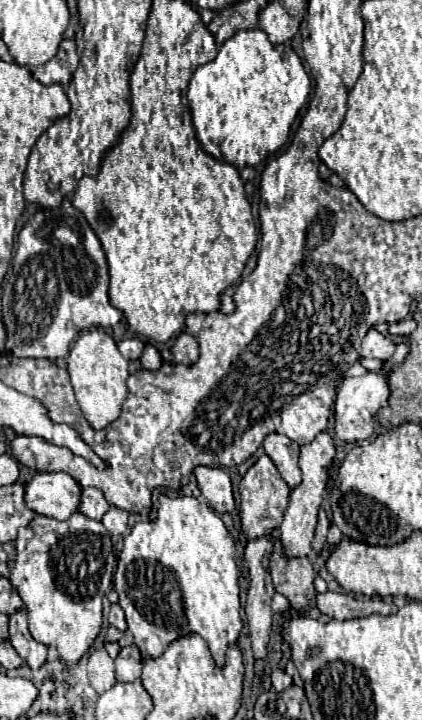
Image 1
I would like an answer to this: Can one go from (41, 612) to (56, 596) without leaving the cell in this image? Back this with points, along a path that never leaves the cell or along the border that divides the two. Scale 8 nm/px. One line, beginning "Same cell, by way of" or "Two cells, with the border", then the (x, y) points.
Same cell, by way of (55, 615)

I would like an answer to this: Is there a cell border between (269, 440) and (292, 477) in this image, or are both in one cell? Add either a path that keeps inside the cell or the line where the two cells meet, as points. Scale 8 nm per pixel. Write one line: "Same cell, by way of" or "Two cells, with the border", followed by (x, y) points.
Same cell, by way of (278, 444)

